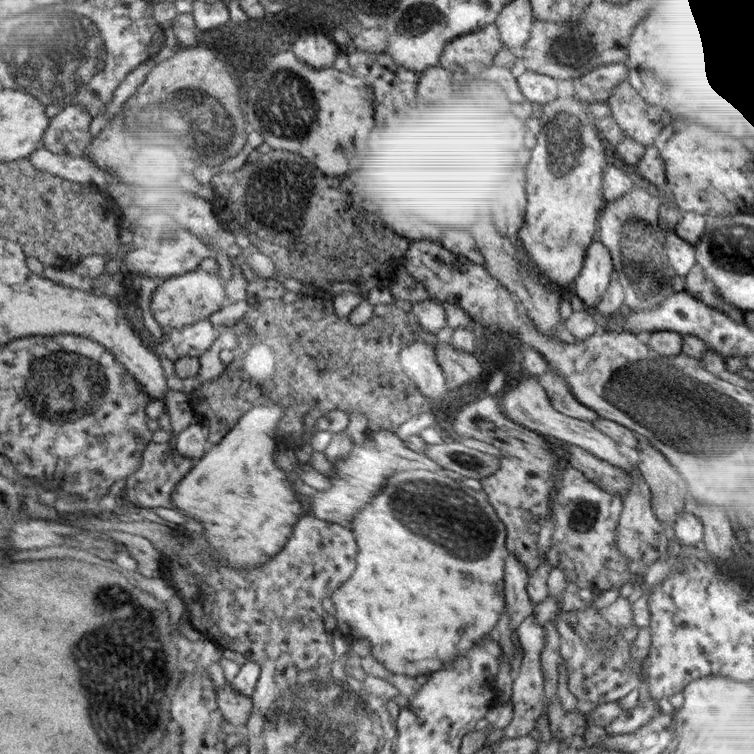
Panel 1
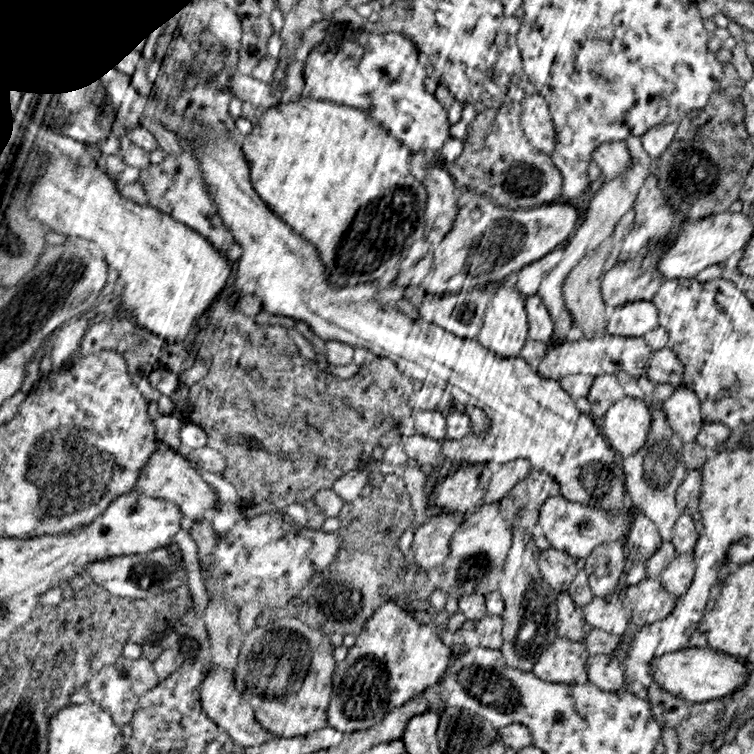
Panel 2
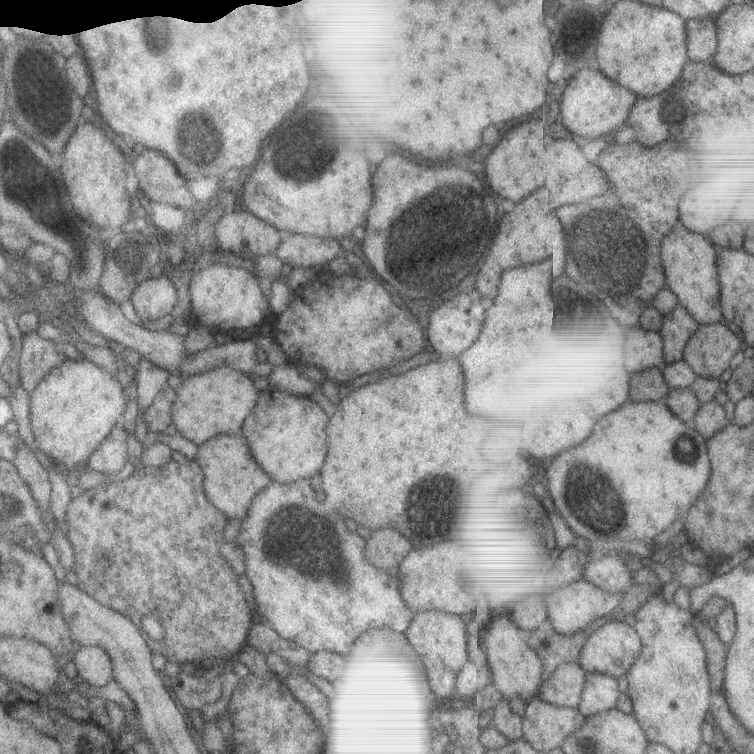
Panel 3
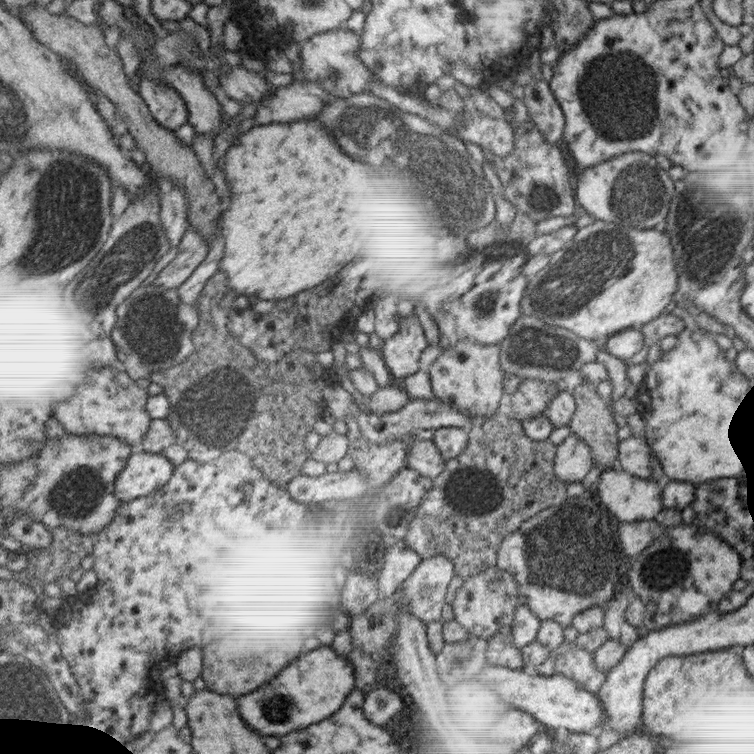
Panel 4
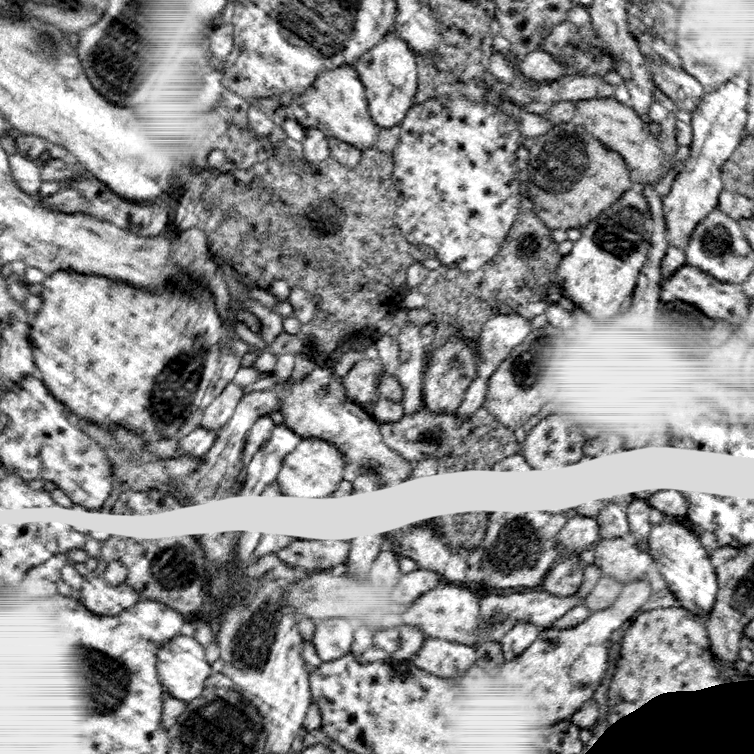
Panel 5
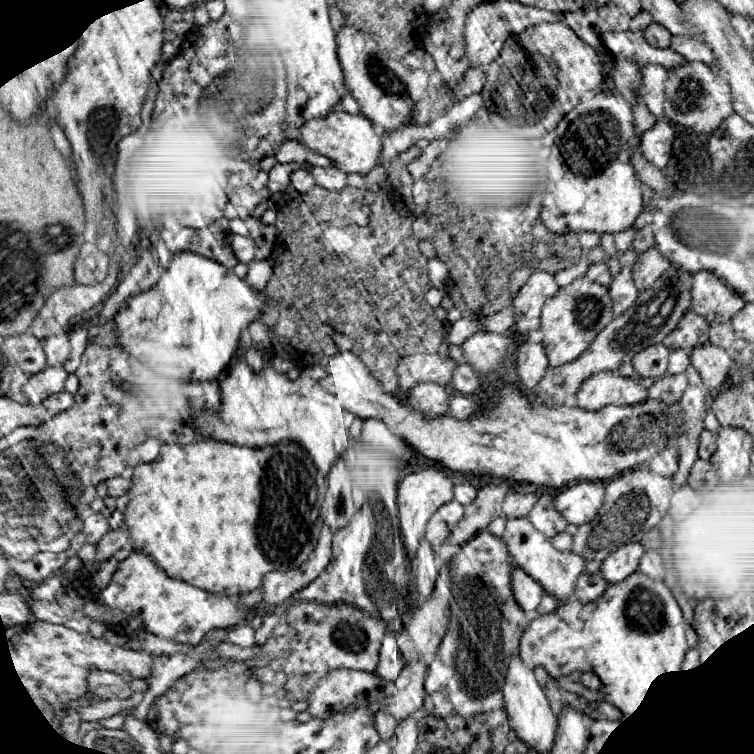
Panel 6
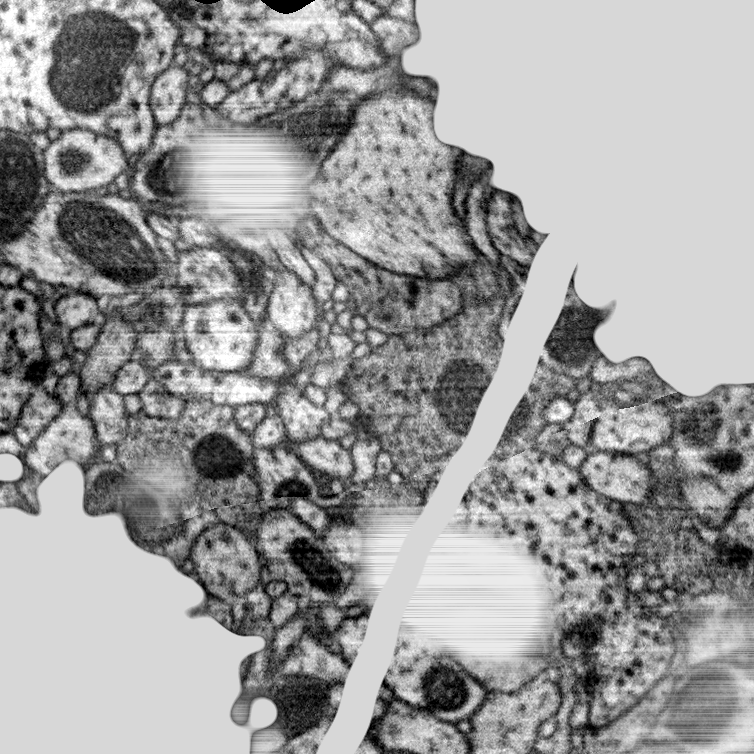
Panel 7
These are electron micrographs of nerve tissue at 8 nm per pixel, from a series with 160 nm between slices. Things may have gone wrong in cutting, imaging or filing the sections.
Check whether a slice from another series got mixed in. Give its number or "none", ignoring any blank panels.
3

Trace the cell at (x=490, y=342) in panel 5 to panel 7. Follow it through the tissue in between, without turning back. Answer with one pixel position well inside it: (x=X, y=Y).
(x=346, y=542)

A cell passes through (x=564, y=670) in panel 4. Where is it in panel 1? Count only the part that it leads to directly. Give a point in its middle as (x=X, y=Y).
(x=596, y=85)

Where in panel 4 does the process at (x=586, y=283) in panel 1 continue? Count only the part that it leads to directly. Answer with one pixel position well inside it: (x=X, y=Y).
(x=631, y=499)

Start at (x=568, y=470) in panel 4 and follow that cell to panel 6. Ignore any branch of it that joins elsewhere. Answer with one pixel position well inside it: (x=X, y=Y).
(x=544, y=516)

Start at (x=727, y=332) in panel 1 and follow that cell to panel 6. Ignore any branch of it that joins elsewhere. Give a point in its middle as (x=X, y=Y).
(x=556, y=571)

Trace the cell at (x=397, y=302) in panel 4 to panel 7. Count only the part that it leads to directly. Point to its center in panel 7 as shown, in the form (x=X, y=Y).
(x=282, y=246)

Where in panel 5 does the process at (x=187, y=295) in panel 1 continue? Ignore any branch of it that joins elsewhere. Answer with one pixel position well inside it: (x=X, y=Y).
(x=337, y=104)

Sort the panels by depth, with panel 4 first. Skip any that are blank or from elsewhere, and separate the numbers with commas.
4, 7, 5, 2, 6, 1

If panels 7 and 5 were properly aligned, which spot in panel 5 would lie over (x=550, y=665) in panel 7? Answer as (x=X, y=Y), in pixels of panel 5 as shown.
(x=585, y=129)

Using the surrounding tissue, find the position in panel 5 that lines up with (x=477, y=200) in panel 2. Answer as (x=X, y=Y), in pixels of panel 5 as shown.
(x=175, y=495)

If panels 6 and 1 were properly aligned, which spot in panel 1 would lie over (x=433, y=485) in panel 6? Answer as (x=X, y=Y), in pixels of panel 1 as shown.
(x=522, y=382)

